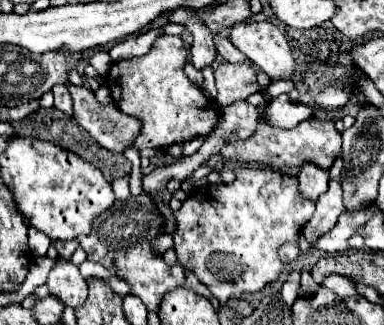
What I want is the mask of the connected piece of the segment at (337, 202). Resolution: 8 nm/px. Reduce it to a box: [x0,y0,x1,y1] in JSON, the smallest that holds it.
[303,177,345,245]

